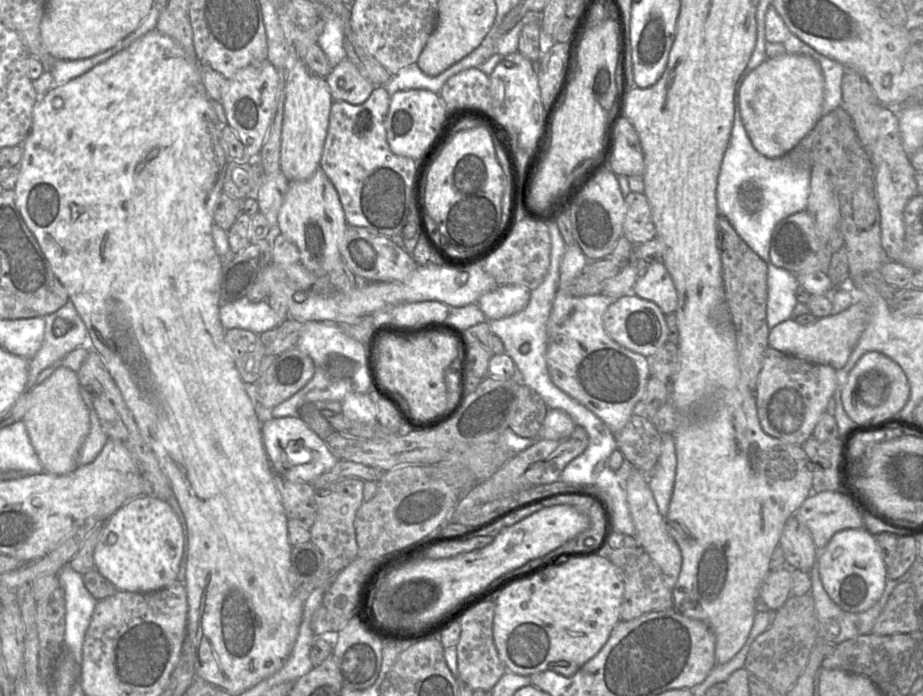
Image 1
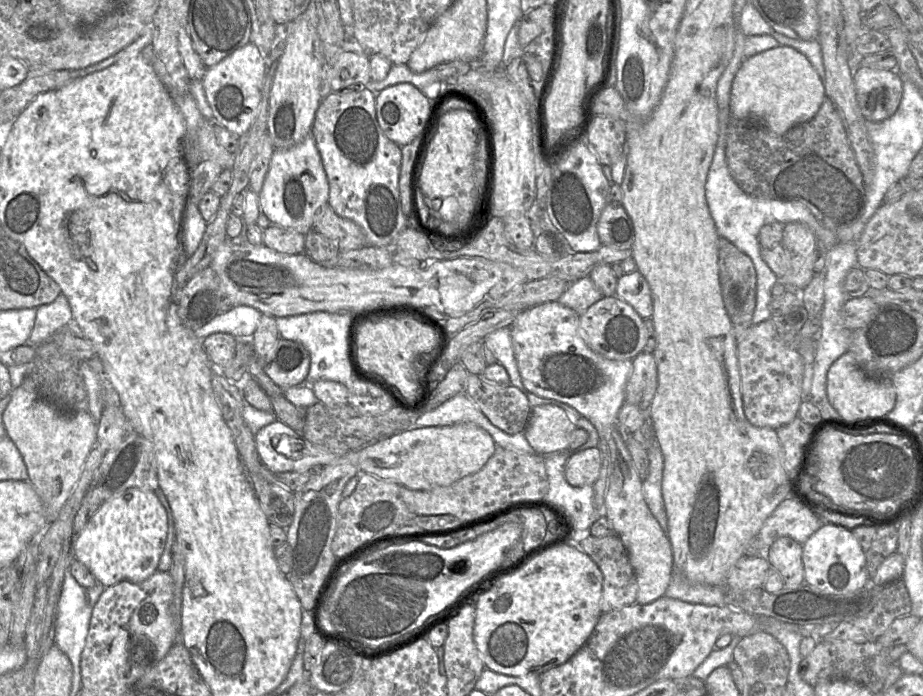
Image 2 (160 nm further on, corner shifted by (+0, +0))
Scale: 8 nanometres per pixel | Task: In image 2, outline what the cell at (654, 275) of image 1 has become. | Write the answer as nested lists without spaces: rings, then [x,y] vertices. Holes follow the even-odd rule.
[[[637,270],[618,278],[614,295],[631,305],[643,319],[652,317],[651,290],[644,276]]]

